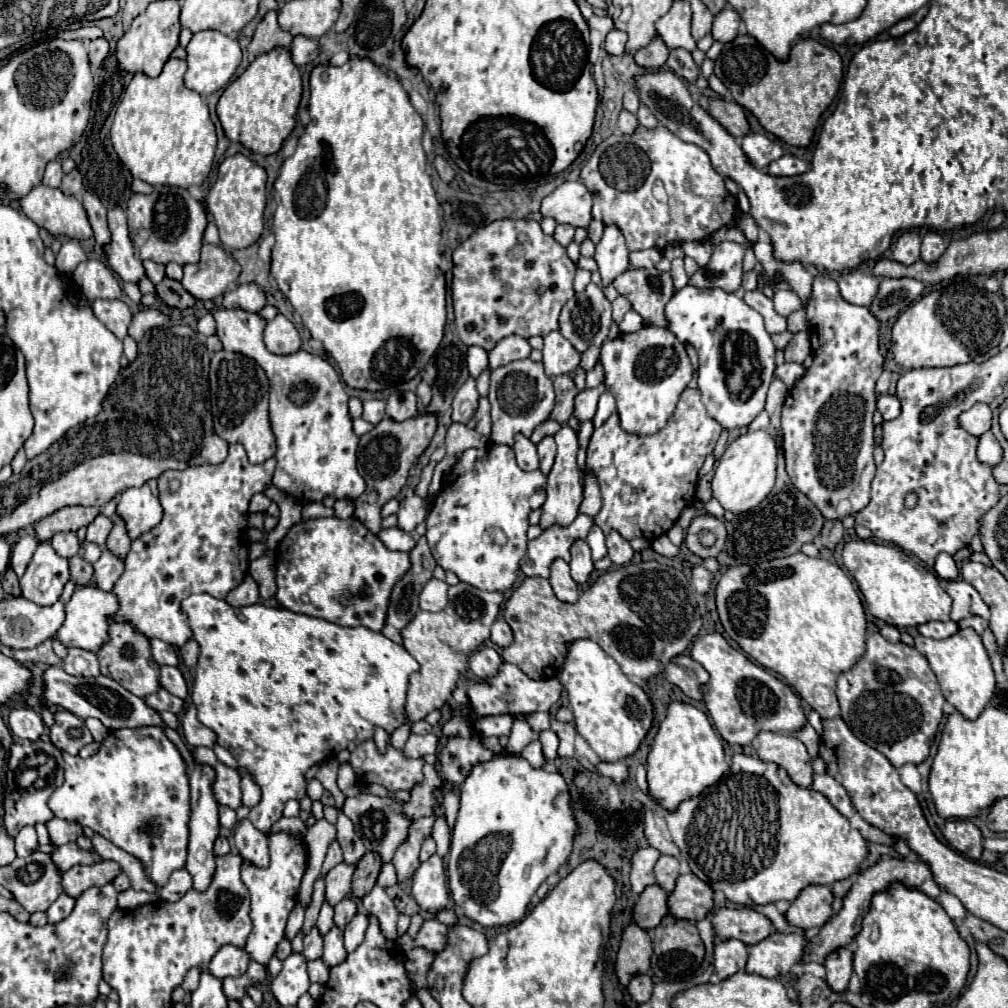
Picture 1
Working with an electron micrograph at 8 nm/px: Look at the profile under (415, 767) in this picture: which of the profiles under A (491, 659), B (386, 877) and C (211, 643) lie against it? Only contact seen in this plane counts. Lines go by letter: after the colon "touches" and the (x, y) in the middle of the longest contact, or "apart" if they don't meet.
A: apart
B: apart
C: touches (360, 743)

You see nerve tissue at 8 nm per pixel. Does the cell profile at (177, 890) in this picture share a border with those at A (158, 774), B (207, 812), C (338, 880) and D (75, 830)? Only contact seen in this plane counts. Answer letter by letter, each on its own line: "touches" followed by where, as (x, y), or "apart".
A: touches (170, 875)
B: touches (190, 876)
C: apart
D: apart

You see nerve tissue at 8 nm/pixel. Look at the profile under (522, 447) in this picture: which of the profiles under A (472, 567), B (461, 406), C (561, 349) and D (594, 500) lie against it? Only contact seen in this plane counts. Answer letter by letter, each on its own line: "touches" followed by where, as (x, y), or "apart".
A: touches (518, 465)
B: apart
C: apart
D: apart

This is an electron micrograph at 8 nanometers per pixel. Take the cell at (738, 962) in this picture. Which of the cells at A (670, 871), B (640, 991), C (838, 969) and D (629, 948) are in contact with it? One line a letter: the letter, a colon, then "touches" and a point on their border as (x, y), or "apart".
A: apart
B: apart
C: apart
D: apart

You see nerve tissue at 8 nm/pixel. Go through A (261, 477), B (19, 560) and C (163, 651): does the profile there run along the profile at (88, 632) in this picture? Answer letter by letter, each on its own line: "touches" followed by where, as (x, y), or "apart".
A: touches (113, 595)
B: apart
C: apart

